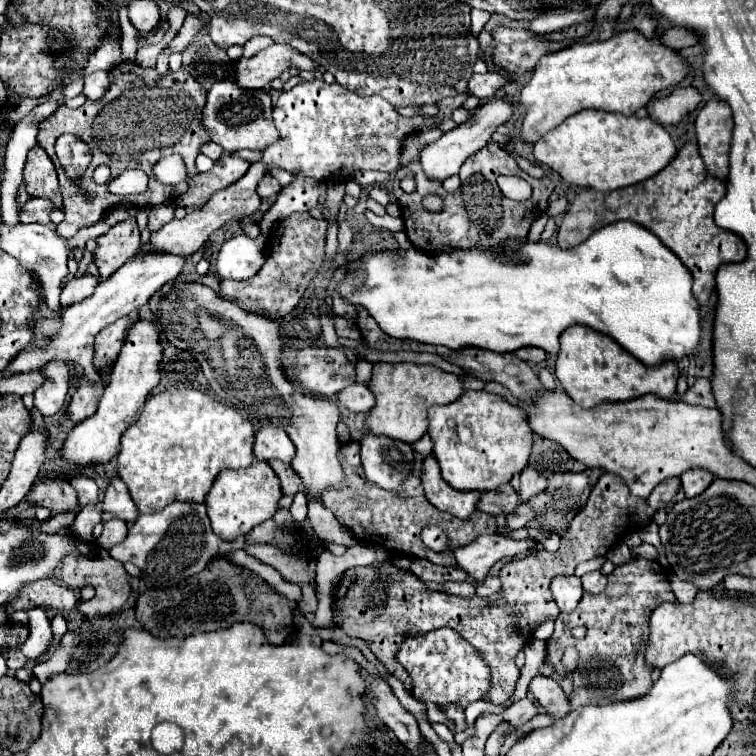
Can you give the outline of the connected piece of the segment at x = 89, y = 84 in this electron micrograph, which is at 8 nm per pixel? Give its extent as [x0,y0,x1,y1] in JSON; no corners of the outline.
[84,71,110,101]

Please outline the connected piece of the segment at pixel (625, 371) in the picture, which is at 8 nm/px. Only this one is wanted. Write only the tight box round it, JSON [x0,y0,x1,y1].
[556,325,680,407]

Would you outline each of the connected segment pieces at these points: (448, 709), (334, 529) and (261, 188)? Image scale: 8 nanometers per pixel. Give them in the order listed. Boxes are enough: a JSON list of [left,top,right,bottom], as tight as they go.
[[438,705,466,733],[307,497,358,547],[258,175,282,199]]

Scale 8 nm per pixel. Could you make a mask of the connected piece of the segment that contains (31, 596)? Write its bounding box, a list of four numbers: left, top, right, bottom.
[6,581,78,613]

